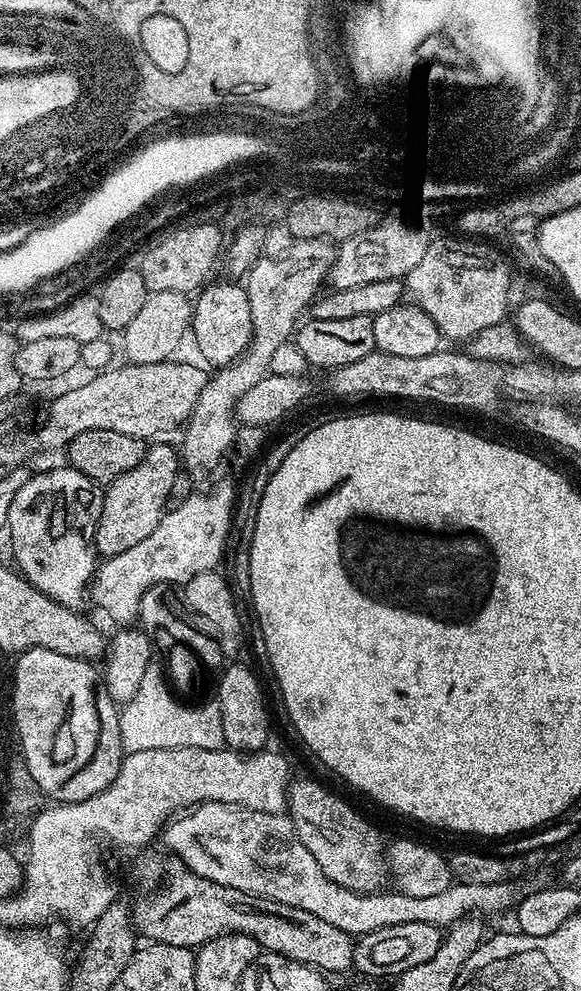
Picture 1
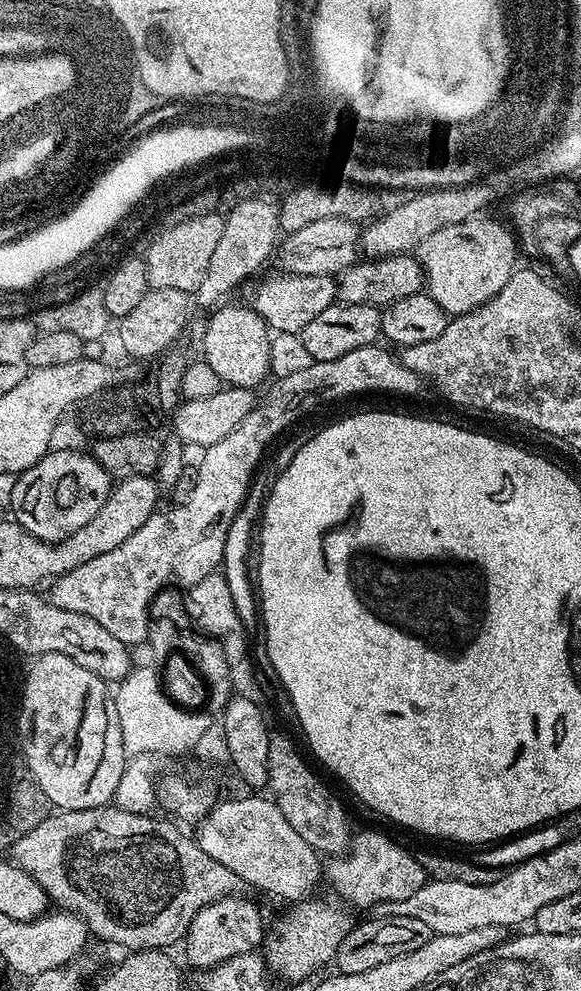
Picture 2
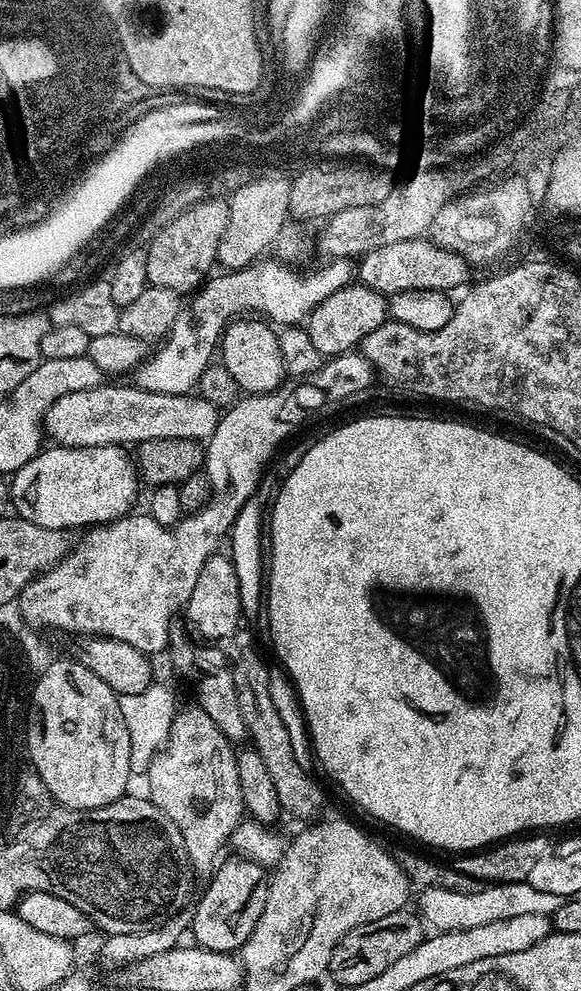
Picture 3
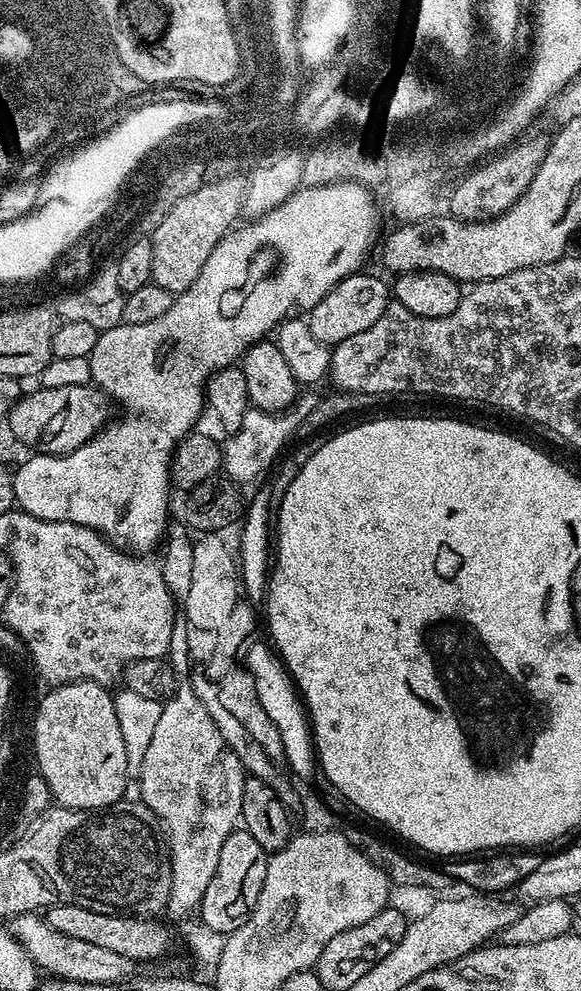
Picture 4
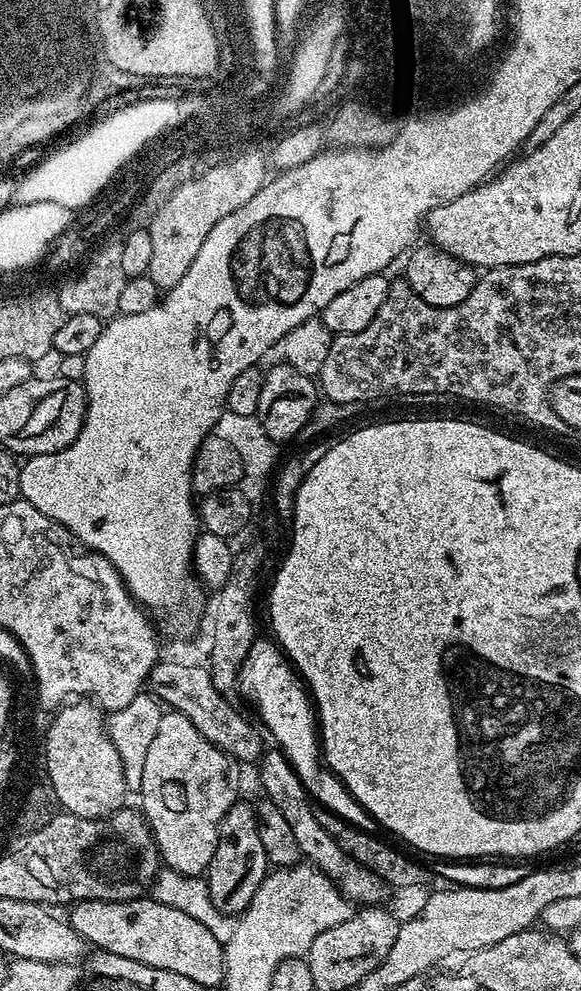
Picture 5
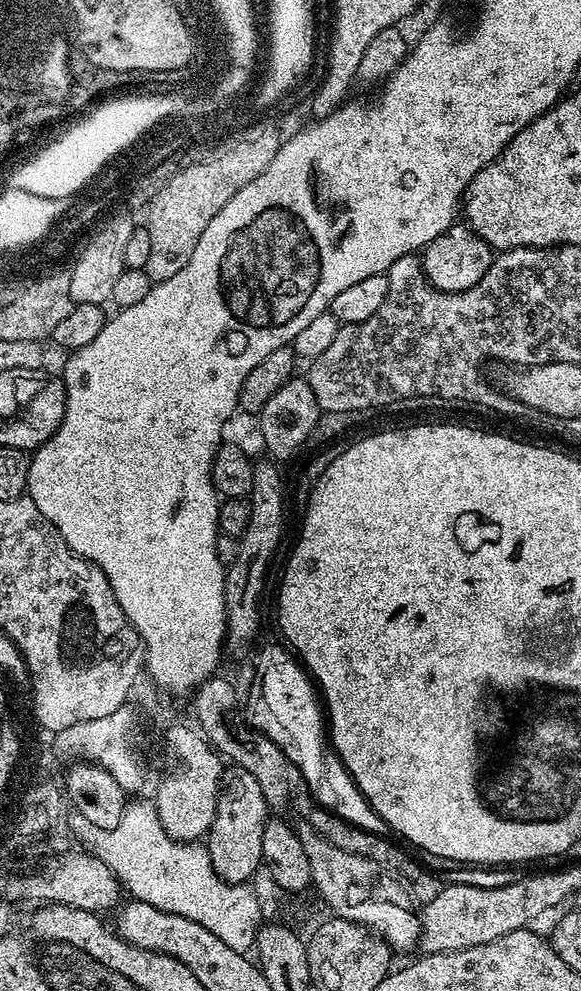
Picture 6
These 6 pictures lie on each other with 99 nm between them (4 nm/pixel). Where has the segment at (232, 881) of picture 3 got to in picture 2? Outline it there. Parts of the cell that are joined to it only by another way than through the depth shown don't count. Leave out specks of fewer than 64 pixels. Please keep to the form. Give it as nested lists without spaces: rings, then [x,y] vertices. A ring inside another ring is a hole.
[[[233,894],[214,900],[198,912],[190,926],[182,949],[196,970],[213,968],[238,954],[255,952],[266,939],[266,923],[260,908],[252,900],[243,900],[243,895]]]

